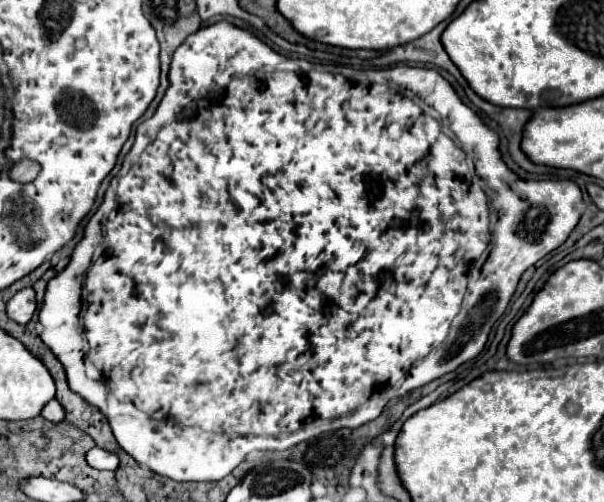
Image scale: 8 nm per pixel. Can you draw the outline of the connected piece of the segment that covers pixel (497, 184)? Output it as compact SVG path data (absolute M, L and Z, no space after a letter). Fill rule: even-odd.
M220 20L196 30L176 48L170 62L168 80L170 86L166 88L154 116L142 122L136 129L140 132L140 140L150 140L148 144L144 144L148 146L144 148L144 156L140 156L138 164L134 164L130 172L120 178L116 196L111 189L108 190L109 195L105 194L102 206L86 224L84 238L74 248L70 264L48 282L38 318L44 326L42 340L62 362L72 392L98 406L98 410L106 416L120 448L126 450L140 466L146 466L152 472L176 482L222 480L252 450L286 450L302 440L320 436L320 432L358 428L360 424L378 418L382 408L392 398L404 396L406 392L420 388L444 376L446 372L456 370L466 360L472 360L484 348L496 320L506 312L524 270L528 270L548 252L564 244L580 220L580 212L574 208L574 204L582 200L578 184L572 180L518 178L500 156L498 134L488 128L472 108L462 104L450 82L442 78L434 68L396 65L384 70L358 70L352 72L352 76L316 72L312 63L306 59L280 55L252 32L238 28L228 20ZM443 126L456 136L458 142L464 142L464 152L474 160L478 176L488 182L488 187L487 183L478 186L474 182L472 172L466 166L464 152L454 144L450 136L442 132ZM485 188L488 188L489 196L484 191ZM108 210L112 212L108 216L104 236L106 252L88 270L94 248L102 240L102 222ZM497 210L498 222L491 236L490 218L497 215ZM488 244L492 244L492 250L480 268L480 278L474 282L468 300L468 272ZM82 284L86 284L88 288L88 308L80 326ZM86 352L90 364L98 370L96 376L100 380L92 380L86 376Z

